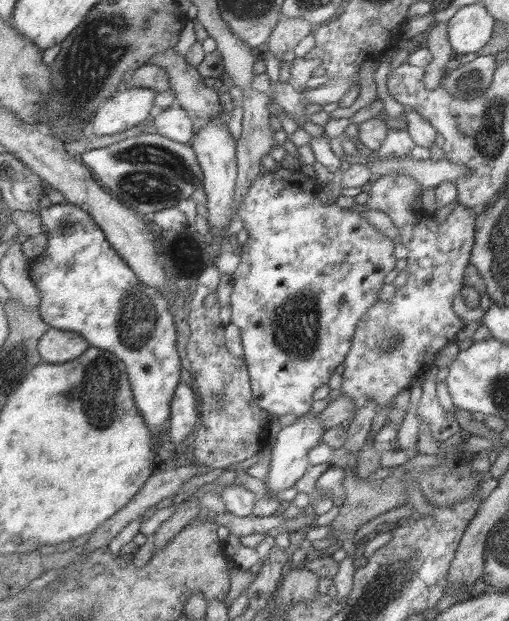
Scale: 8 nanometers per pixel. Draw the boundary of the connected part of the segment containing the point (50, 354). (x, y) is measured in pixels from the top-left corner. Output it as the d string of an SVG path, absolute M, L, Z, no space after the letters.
M50 328L40 340L39 352L44 361L64 363L80 357L91 346L81 333Z

